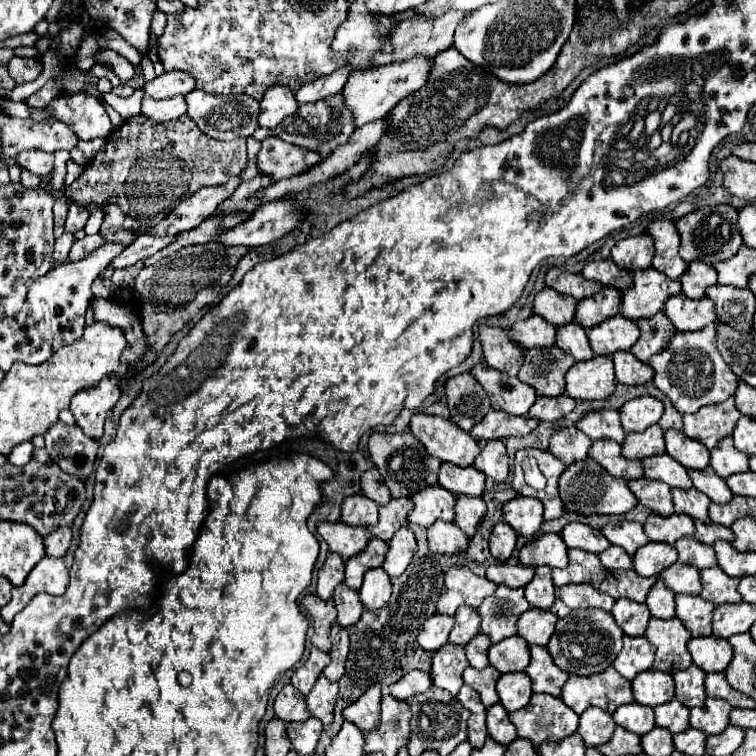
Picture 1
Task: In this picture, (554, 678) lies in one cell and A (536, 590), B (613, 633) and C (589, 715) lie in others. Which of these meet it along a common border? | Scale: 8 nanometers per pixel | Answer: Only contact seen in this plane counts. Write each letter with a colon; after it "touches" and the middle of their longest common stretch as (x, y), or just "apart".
A: apart
B: touches (554, 662)
C: apart

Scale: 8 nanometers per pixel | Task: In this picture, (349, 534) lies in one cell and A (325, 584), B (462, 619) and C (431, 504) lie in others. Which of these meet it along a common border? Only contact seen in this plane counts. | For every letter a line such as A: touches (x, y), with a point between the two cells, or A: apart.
A: touches (338, 555)
B: apart
C: apart

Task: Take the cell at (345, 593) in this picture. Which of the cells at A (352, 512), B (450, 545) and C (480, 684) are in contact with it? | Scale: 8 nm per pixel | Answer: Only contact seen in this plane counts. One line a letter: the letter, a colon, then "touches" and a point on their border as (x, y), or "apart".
A: apart
B: apart
C: apart

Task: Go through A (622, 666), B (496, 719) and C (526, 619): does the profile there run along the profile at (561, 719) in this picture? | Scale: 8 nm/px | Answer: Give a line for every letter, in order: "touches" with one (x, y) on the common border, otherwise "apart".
A: apart
B: touches (513, 724)
C: apart

